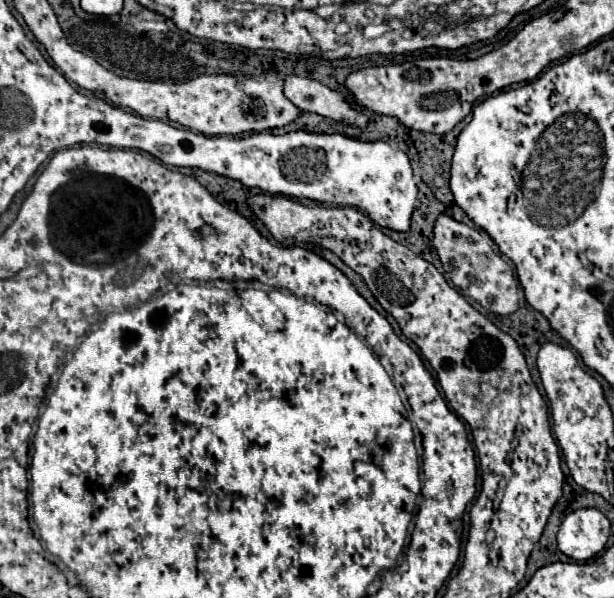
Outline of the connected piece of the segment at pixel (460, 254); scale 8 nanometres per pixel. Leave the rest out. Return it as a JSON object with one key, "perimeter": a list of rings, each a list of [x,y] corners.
{"perimeter":[[[442,214],[434,226],[434,248],[442,260],[446,274],[452,284],[472,300],[480,302],[486,310],[494,314],[512,314],[518,310],[518,280],[514,278],[514,268],[504,262],[488,244],[490,238],[478,228],[470,228],[454,218]]]}

